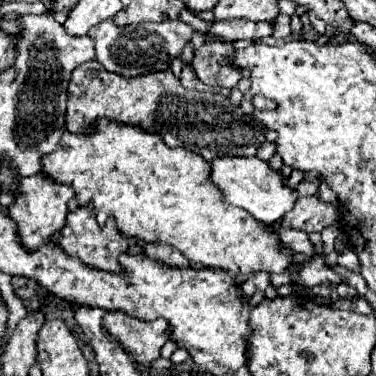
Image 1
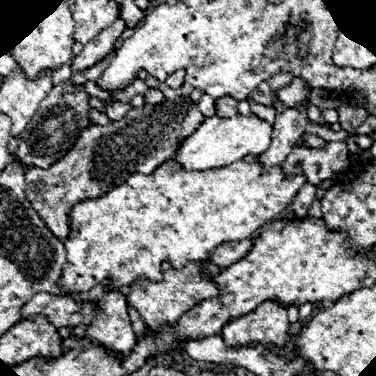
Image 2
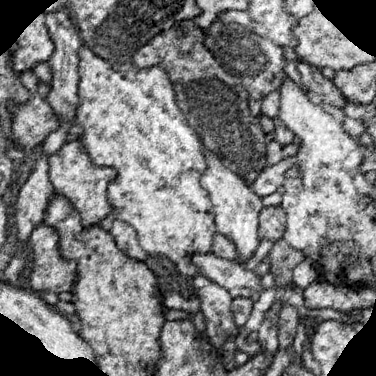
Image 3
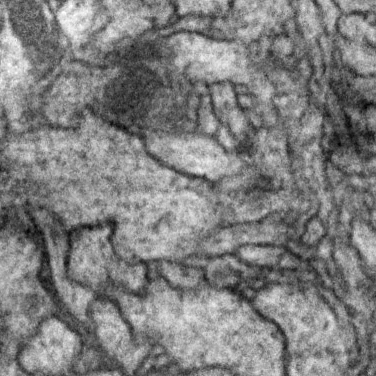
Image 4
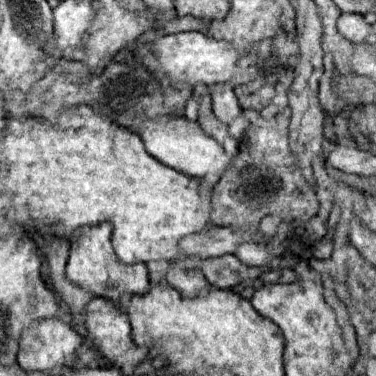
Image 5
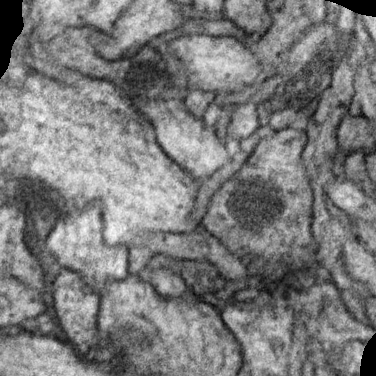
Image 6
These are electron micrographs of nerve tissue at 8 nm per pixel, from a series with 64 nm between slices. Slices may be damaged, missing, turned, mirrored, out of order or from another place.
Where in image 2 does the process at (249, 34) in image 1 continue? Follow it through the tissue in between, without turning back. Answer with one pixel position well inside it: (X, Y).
(95, 51)

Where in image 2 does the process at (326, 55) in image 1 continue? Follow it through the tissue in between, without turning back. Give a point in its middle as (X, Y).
(230, 40)

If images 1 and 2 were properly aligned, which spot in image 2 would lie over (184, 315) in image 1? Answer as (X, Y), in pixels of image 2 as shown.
(279, 277)

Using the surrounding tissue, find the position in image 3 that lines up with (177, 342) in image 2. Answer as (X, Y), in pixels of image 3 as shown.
(34, 184)

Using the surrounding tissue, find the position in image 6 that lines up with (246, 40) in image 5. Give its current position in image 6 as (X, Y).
(281, 59)

